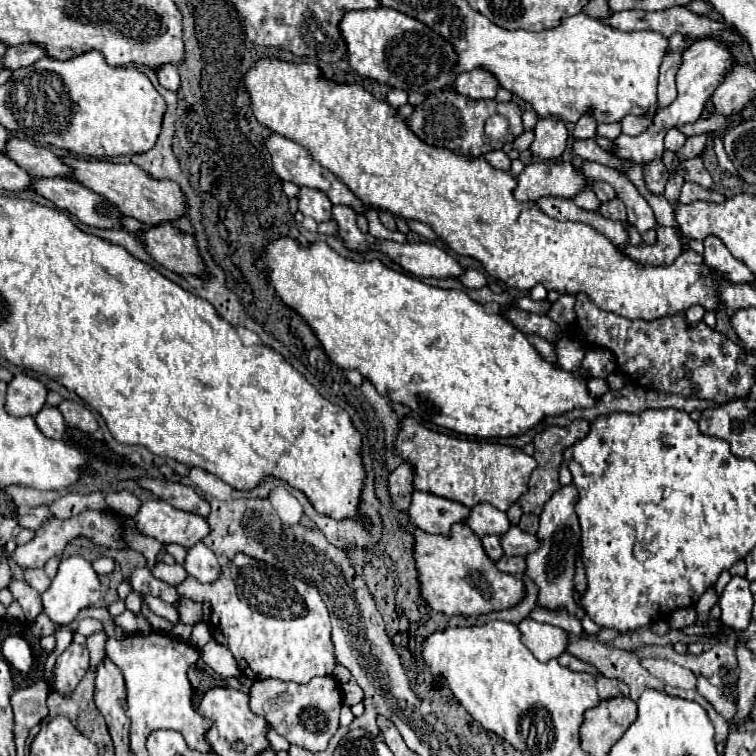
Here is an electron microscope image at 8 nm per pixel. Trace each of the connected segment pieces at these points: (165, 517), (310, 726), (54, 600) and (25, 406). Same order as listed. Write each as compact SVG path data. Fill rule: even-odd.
M161 499L143 501L135 515L135 523L147 537L153 537L163 545L177 543L187 549L209 535L209 525L203 517L175 509Z
M313 677L305 685L263 679L253 683L249 695L253 713L265 717L267 723L289 743L295 743L307 751L325 751L329 739L335 735L339 727L341 689L333 677Z
M79 555L61 559L59 569L57 569L57 575L55 575L51 587L41 595L41 599L43 599L43 609L49 615L49 619L55 621L55 623L59 623L59 625L67 625L67 623L71 623L77 617L77 613L81 609L93 607L95 603L99 603L99 599L101 599L99 577L93 571L91 563L85 561Z
M19 373L7 385L5 411L13 417L25 417L25 415L35 417L43 409L45 397L47 397L47 389L41 381L25 373Z

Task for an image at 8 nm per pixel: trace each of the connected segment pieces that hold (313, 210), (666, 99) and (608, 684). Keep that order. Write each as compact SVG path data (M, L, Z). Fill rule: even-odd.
M301 187L299 193L299 211L307 217L313 217L317 223L321 221L329 221L331 219L331 201L329 197L319 191L319 189L311 189L311 187Z
M671 53L661 63L659 85L657 85L657 107L667 107L677 97L677 89L675 89L677 61L681 61L681 53Z
M597 677L597 691L601 699L617 697L617 695L629 695L629 687L619 681L619 679L607 679L607 677Z

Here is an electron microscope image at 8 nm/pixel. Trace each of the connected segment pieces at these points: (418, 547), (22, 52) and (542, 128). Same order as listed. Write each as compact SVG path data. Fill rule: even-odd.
M455 523L449 537L429 535L415 525L411 525L411 533L415 537L413 557L419 575L419 595L431 609L445 615L477 617L489 611L509 609L523 599L523 581L509 573L501 573L481 549L481 539L467 525Z
M23 43L23 45L15 45L7 49L5 55L5 69L19 69L19 67L29 67L35 61L47 57L45 47L41 47L39 43Z
M545 117L539 119L535 125L535 141L531 143L531 153L541 161L551 161L561 157L567 145L567 127L557 117Z

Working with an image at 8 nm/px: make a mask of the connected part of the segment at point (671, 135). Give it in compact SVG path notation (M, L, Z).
M673 127L673 129L669 129L667 135L665 135L665 149L677 153L677 151L683 147L685 141L687 141L687 137L685 137L677 127Z

